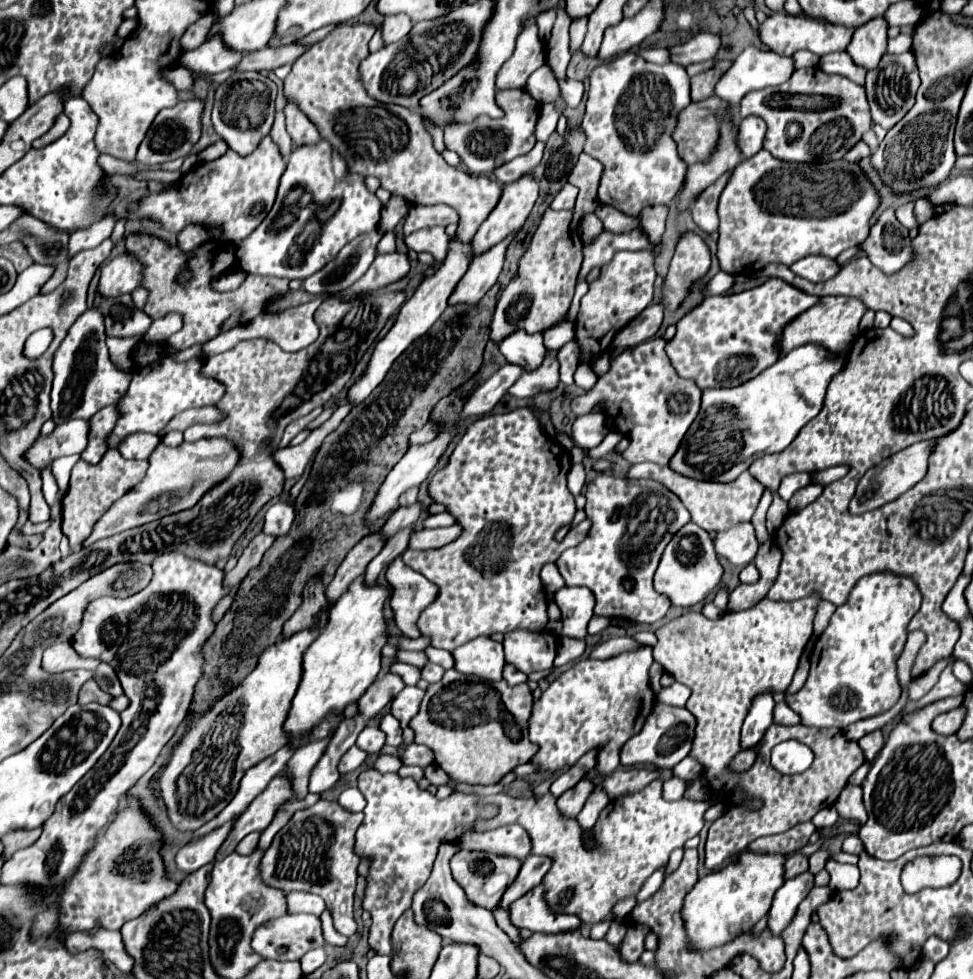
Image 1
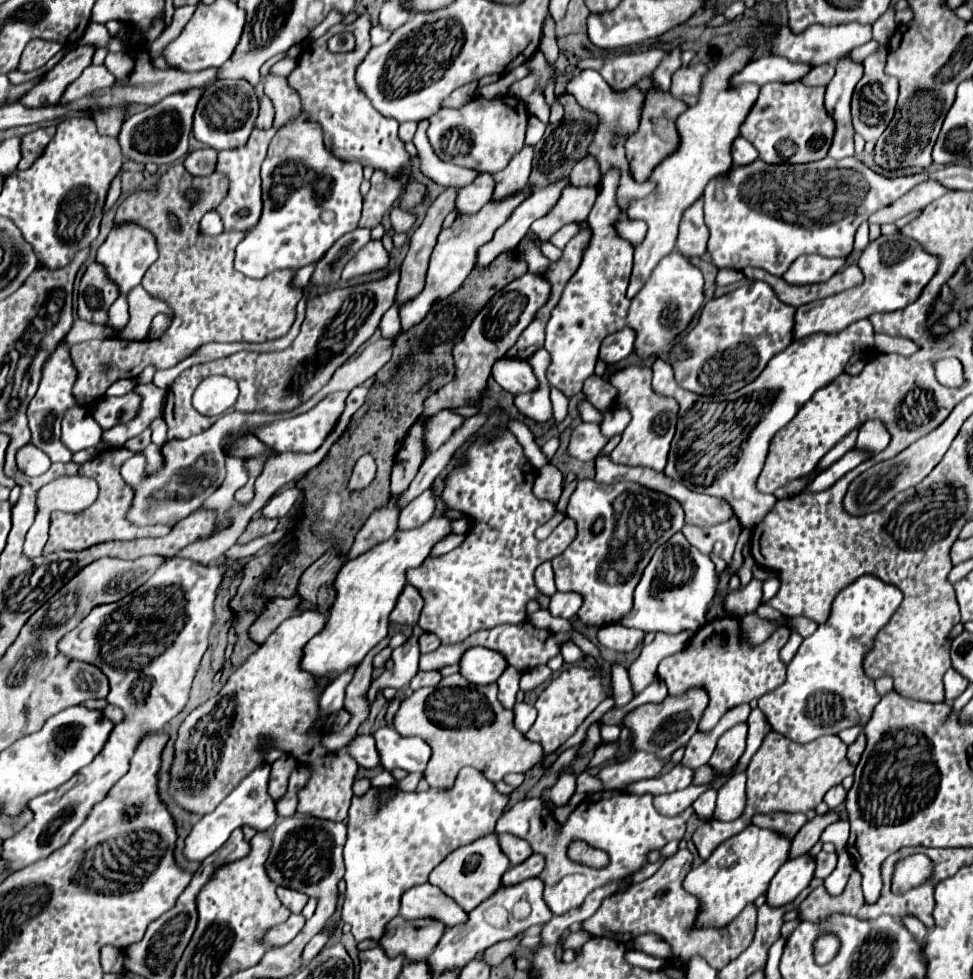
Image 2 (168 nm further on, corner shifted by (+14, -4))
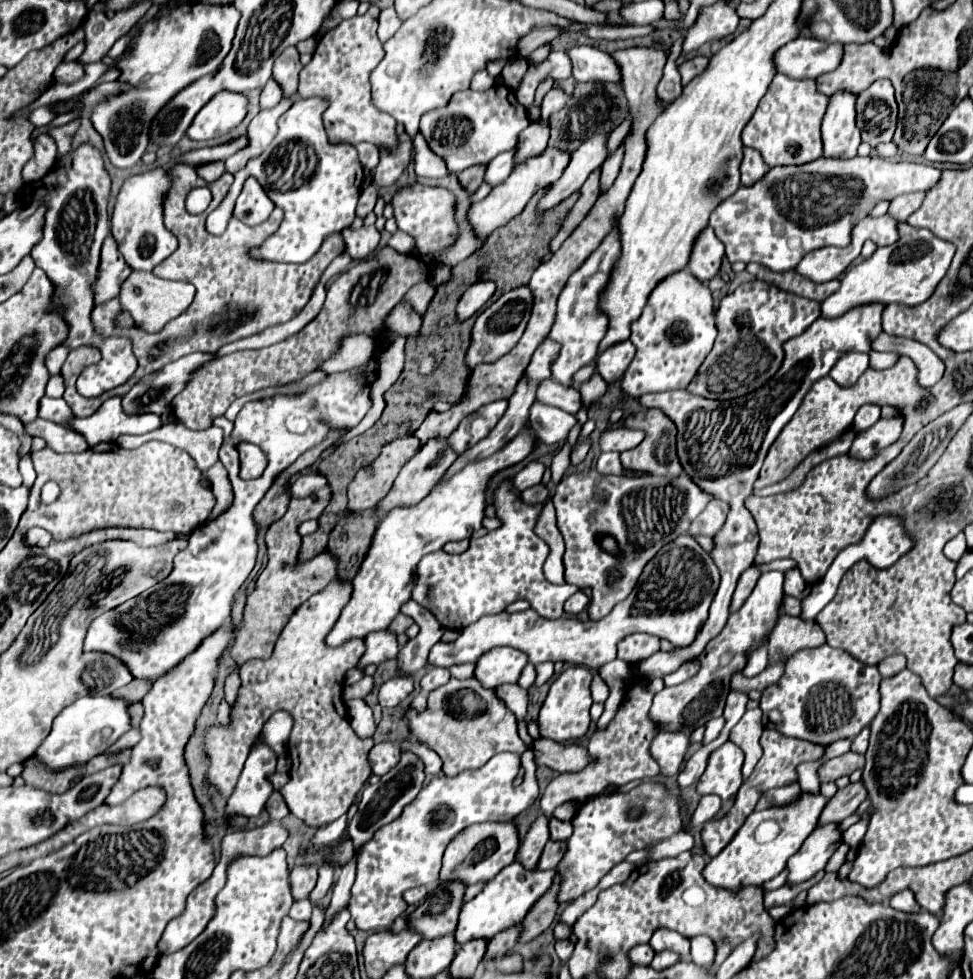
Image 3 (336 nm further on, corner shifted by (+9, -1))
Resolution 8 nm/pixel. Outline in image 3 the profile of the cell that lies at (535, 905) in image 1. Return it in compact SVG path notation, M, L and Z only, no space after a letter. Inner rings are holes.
M512 862L510 866L506 866L506 870L502 870L498 876L494 876L484 890L472 898L470 902L466 902L460 910L460 920L458 920L458 928L454 932L454 940L458 946L470 942L470 940L490 940L494 938L498 932L504 932L516 924L522 922L522 918L530 912L530 908L550 890L552 882L556 878L556 870L526 870L520 862Z

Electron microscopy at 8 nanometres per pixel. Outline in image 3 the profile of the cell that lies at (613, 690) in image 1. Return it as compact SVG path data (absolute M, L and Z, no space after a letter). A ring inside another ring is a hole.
M570 666L552 682L550 692L548 692L548 696L542 704L540 716L538 716L538 730L540 730L542 738L550 738L554 742L564 742L564 740L580 738L588 732L590 706L592 706L590 682L592 682L592 672L584 666Z

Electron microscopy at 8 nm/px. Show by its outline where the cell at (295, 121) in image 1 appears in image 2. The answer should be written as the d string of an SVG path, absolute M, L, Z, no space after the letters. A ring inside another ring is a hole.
M269 73L265 77L265 95L273 101L275 107L275 129L283 127L289 119L293 119L301 111L301 101L295 89L289 87L287 77L279 77Z

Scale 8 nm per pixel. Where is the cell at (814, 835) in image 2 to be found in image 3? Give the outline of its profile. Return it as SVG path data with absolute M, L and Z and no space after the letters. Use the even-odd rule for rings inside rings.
M862 782L856 784L848 784L846 788L838 790L834 794L834 798L826 804L826 808L820 814L818 826L824 826L828 822L842 822L844 818L848 818L862 802L866 800L866 788L862 786Z

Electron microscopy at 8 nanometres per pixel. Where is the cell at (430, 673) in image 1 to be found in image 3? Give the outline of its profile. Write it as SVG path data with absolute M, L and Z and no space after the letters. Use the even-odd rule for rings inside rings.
M430 668L424 678L420 680L420 686L424 692L430 692L442 684L446 684L450 680L450 672L446 668Z

